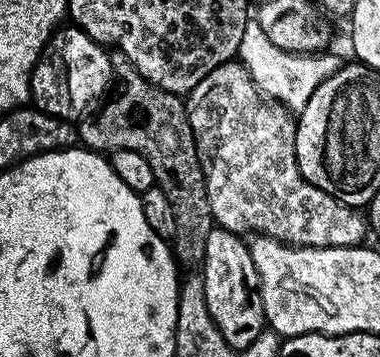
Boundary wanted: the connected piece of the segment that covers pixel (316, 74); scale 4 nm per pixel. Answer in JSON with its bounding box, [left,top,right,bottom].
[238,20,345,111]

